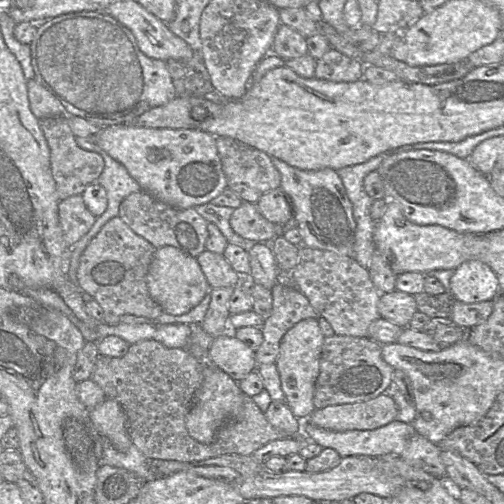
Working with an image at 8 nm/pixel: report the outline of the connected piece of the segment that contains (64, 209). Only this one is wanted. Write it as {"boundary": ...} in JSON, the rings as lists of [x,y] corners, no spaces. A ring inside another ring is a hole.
{"boundary":[[[81,194],[70,196],[59,202],[58,219],[63,239],[71,248],[88,233],[96,217],[86,207]]]}

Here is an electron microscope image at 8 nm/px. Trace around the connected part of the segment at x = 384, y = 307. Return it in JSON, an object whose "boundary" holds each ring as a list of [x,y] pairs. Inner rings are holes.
{"boundary":[[[395,289],[392,292],[381,293],[378,311],[381,318],[405,328],[409,326],[418,310],[413,295]]]}

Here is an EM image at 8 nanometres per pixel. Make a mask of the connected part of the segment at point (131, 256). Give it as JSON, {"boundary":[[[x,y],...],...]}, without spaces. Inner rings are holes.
{"boundary":[[[118,216],[110,219],[90,241],[80,257],[77,285],[103,309],[105,324],[116,326],[124,315],[156,319],[164,312],[151,297],[147,273],[156,248],[137,235]]]}

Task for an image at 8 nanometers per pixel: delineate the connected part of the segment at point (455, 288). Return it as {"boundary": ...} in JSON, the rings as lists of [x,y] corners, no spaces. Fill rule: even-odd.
{"boundary":[[[469,260],[453,270],[449,292],[464,303],[494,301],[500,294],[499,280],[487,264]]]}

